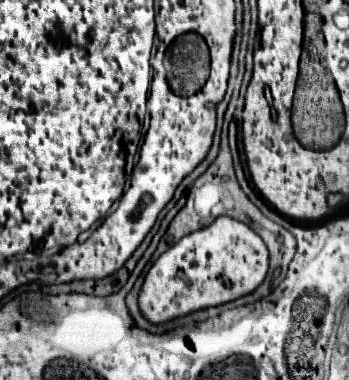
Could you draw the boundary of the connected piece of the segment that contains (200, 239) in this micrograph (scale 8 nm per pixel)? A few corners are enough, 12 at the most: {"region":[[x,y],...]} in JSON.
{"region":[[218,217],[150,267],[138,303],[164,323],[252,293],[268,249]]}

